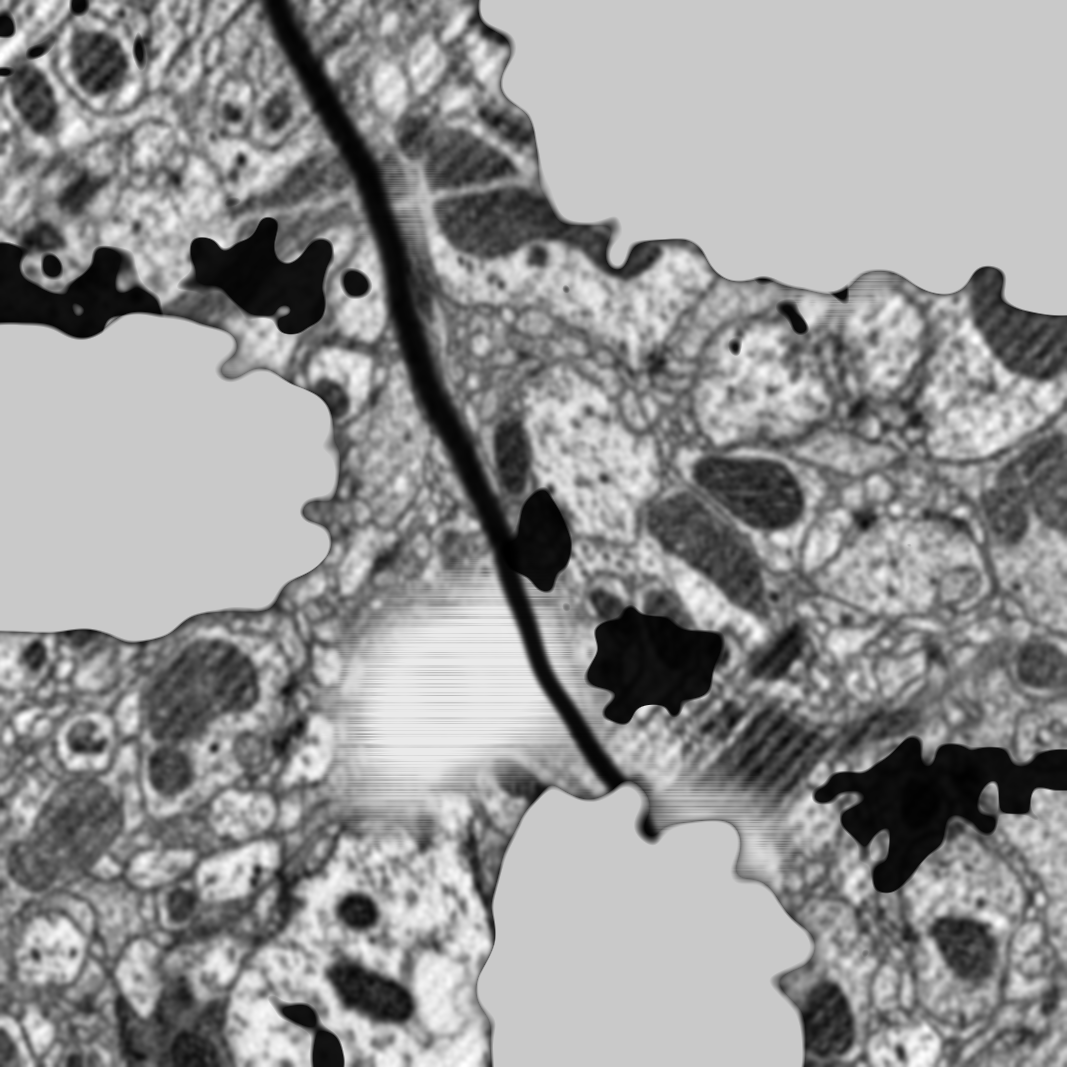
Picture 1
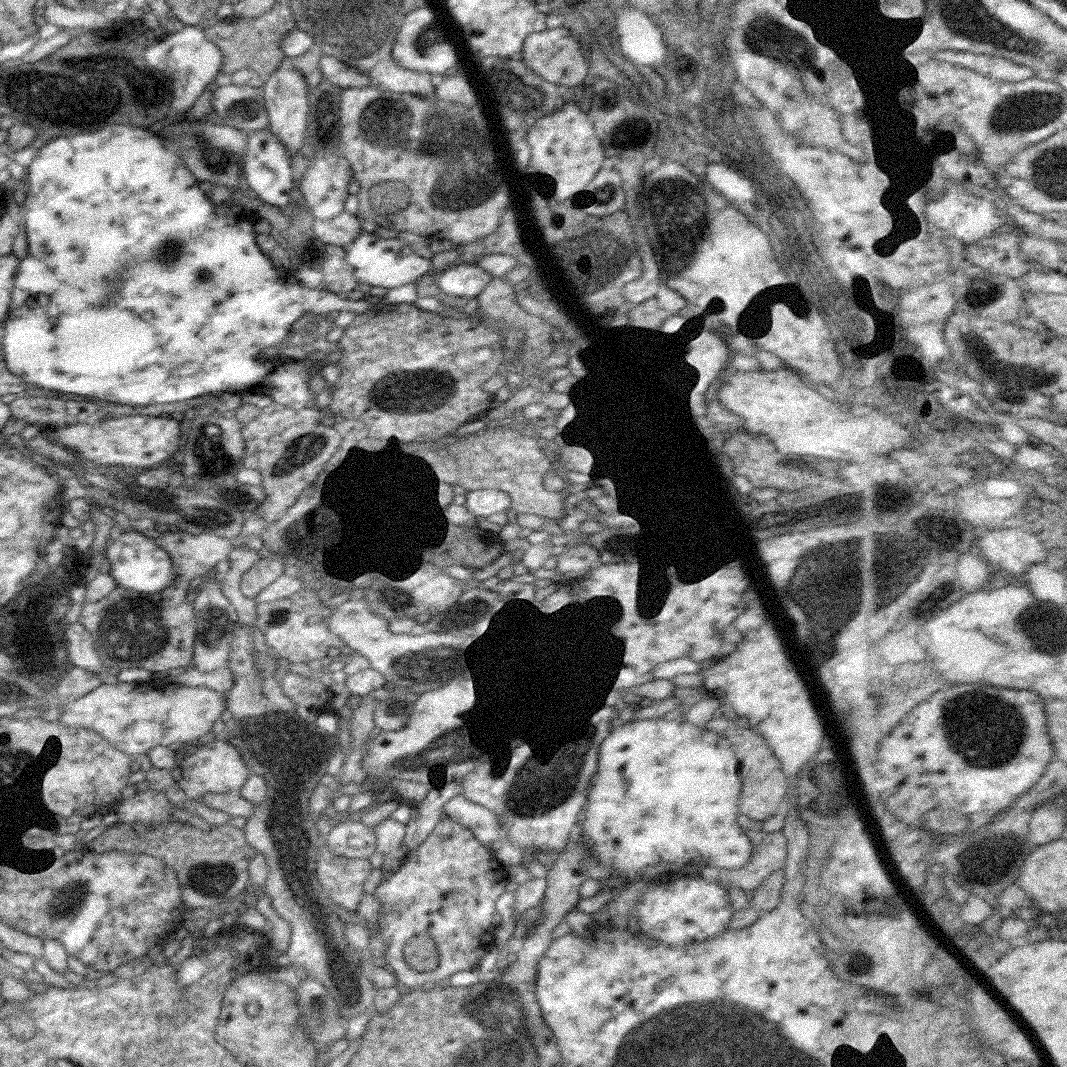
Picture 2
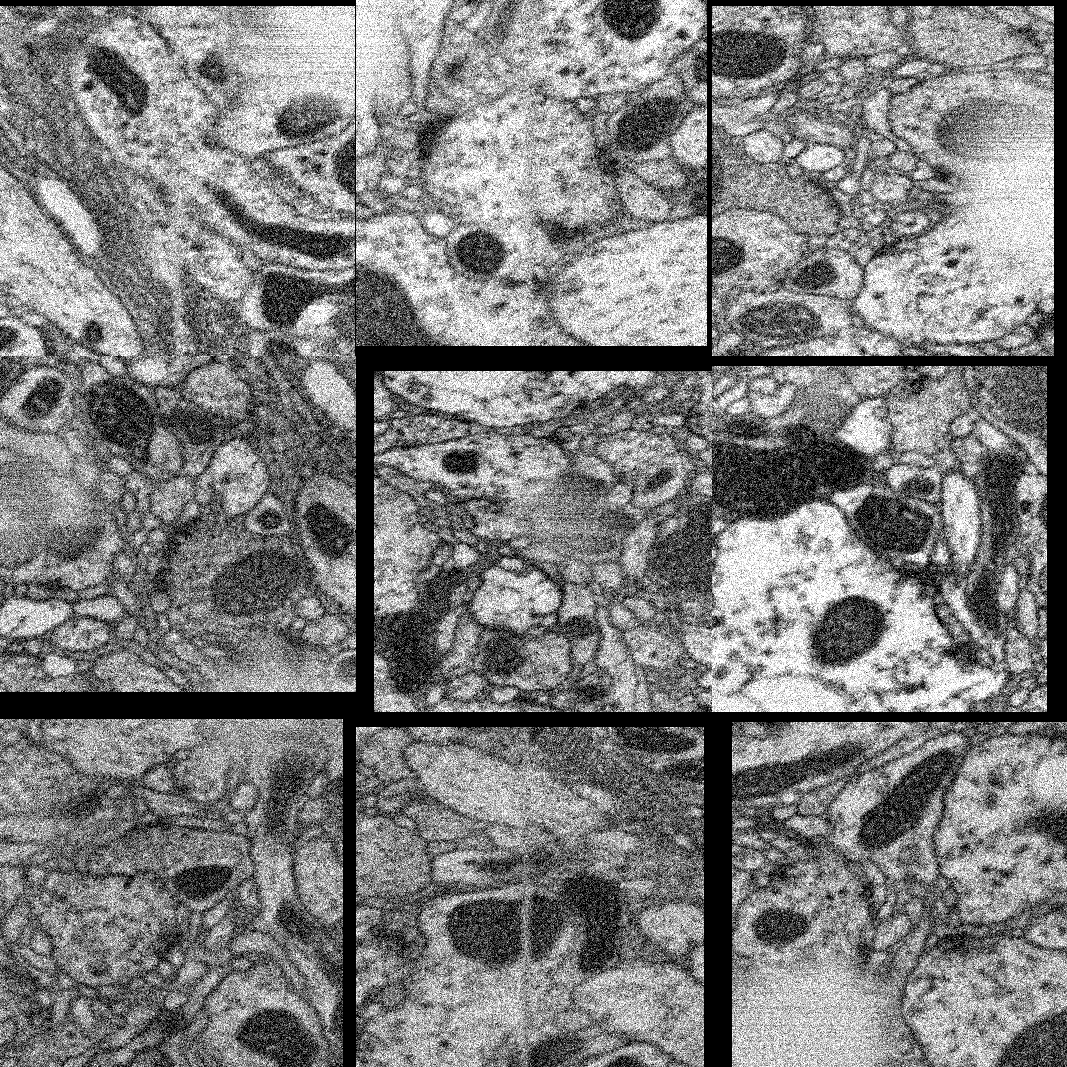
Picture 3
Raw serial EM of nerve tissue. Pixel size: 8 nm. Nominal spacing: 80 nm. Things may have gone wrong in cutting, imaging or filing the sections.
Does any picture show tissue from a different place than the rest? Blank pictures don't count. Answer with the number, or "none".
none

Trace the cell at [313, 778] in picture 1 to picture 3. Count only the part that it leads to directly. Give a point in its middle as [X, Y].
[18, 617]

